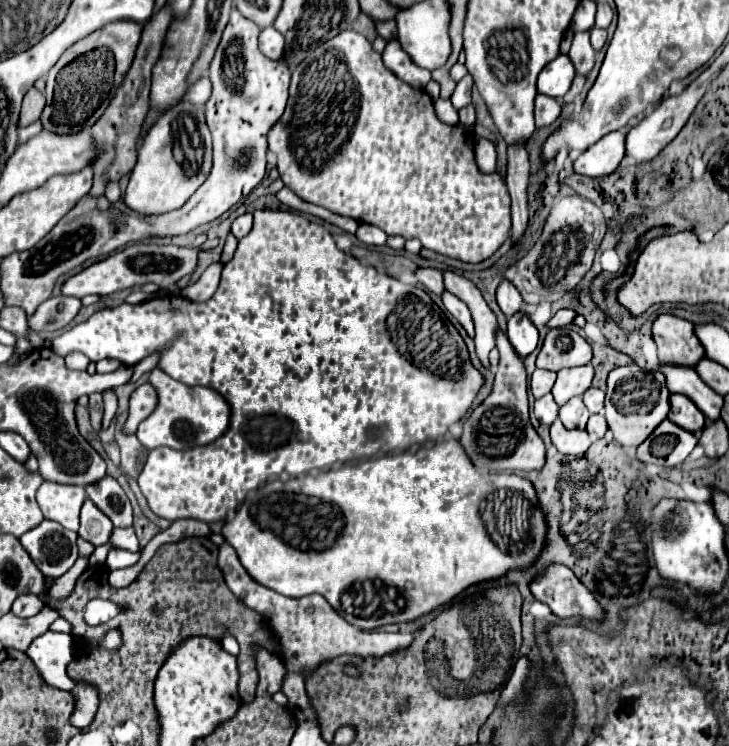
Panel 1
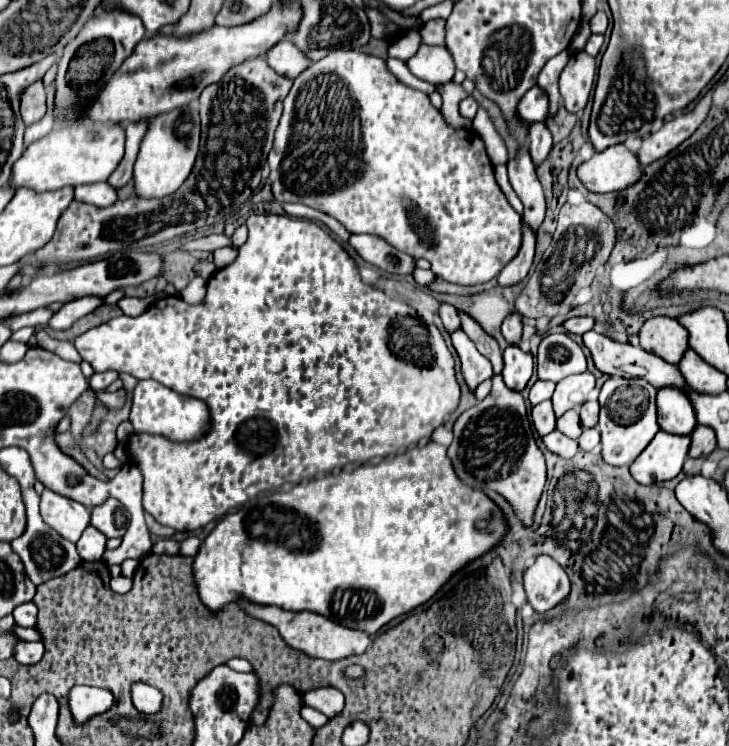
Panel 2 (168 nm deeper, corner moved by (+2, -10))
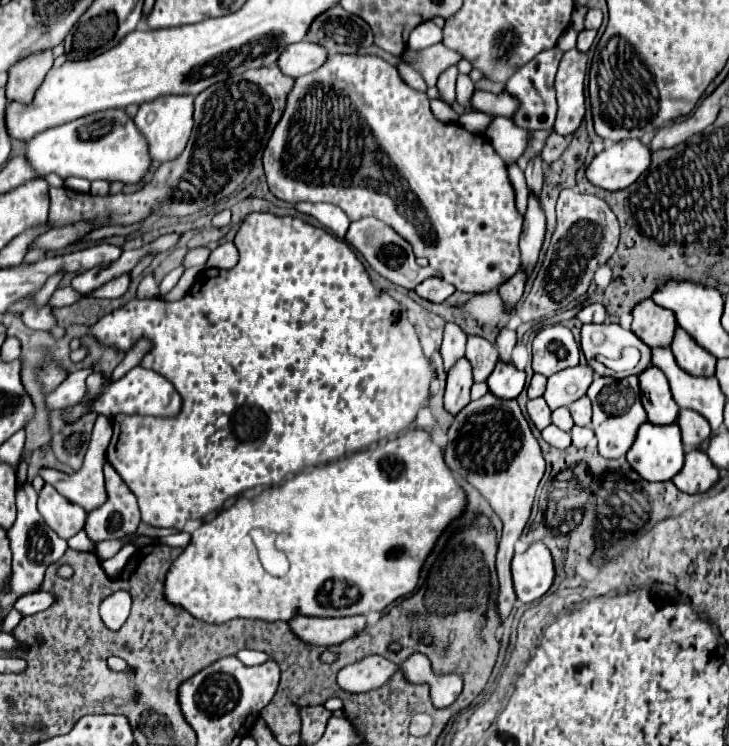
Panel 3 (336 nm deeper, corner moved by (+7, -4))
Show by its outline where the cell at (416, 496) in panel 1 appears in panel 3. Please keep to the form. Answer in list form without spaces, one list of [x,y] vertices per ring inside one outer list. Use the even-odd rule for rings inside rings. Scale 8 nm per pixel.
[[[423,430],[407,432],[399,438],[389,440],[383,446],[369,446],[363,452],[357,452],[353,456],[341,458],[335,464],[327,464],[323,468],[313,468],[311,472],[301,472],[287,480],[283,486],[265,488],[253,498],[237,498],[233,506],[227,510],[221,510],[217,518],[211,522],[201,524],[193,534],[189,546],[183,550],[183,554],[173,562],[173,568],[167,574],[165,590],[171,604],[181,604],[187,608],[189,614],[193,614],[199,620],[205,620],[209,624],[221,624],[231,618],[259,618],[267,622],[275,620],[289,620],[297,614],[317,617],[346,617],[366,615],[368,612],[383,612],[391,602],[395,602],[401,596],[409,596],[417,584],[423,570],[423,564],[427,556],[433,552],[439,536],[449,528],[451,522],[463,516],[467,508],[467,496],[465,490],[455,484],[451,478],[451,470],[443,462],[443,450],[429,440],[429,434]]]

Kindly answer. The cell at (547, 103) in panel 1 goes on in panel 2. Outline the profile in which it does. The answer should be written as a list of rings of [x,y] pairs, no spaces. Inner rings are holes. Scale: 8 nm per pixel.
[[[536,122],[530,126],[528,148],[530,148],[530,158],[532,158],[534,166],[542,164],[552,148],[552,136],[550,136],[550,130],[546,128],[544,122]]]

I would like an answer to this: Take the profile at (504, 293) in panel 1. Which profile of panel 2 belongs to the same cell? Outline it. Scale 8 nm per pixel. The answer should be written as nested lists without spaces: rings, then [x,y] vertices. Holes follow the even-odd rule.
[[[514,312],[510,314],[504,324],[502,324],[502,336],[506,338],[508,344],[518,344],[520,338],[522,338],[522,322],[520,322],[520,316]]]

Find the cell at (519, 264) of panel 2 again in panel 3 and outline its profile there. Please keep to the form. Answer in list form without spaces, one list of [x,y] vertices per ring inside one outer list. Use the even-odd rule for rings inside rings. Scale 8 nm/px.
[[[519,268],[507,282],[503,282],[499,286],[499,294],[501,294],[507,308],[515,308],[515,304],[521,300],[525,280],[527,280],[527,272],[525,272],[525,268]]]

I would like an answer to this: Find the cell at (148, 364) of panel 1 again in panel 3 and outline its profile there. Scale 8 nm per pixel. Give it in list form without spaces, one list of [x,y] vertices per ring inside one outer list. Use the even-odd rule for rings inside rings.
[[[91,368],[79,370],[69,374],[69,378],[59,384],[49,396],[47,396],[47,404],[51,410],[57,408],[67,408],[67,406],[75,406],[77,402],[83,400],[83,396],[87,394],[86,378],[93,371]]]

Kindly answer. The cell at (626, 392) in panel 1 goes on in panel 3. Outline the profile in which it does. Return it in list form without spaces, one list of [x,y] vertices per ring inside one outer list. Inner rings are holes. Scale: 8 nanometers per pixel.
[[[595,376],[593,384],[587,390],[589,400],[593,402],[593,422],[591,428],[599,440],[599,454],[607,460],[621,458],[633,446],[637,430],[647,422],[647,412],[641,404],[641,388],[637,376],[627,376],[623,380]]]

